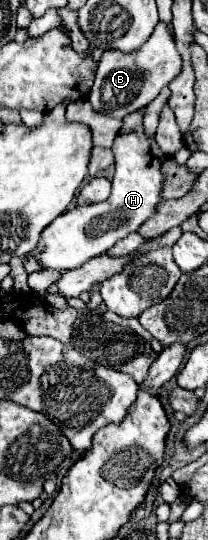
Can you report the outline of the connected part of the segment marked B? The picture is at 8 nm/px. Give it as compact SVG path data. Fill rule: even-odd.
M160 22L152 36L142 44L142 48L130 54L104 50L96 68L96 78L94 86L90 88L88 102L98 114L122 120L126 114L144 108L144 104L150 104L160 94L160 90L180 74L180 66L182 58L174 46L174 36L170 34L168 26Z

